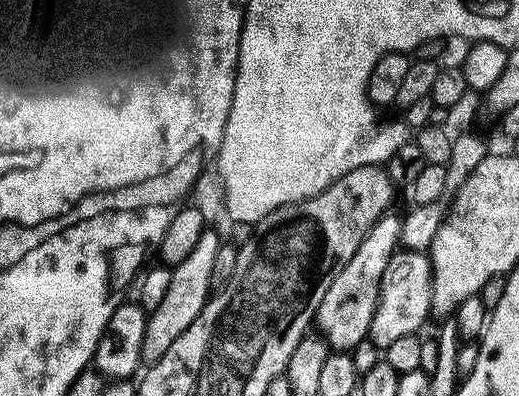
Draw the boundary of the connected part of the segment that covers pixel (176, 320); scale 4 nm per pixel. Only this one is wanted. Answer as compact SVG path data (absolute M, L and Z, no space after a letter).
M205 228L201 232L201 240L197 240L197 245L193 247L193 252L185 256L185 260L174 265L171 273L169 288L165 291L165 297L161 304L157 304L149 314L147 328L145 330L145 340L143 341L143 360L150 364L161 360L165 352L169 352L169 344L201 316L201 308L205 308L207 299L213 293L213 279L215 277L214 261L217 260L221 235L211 228Z

